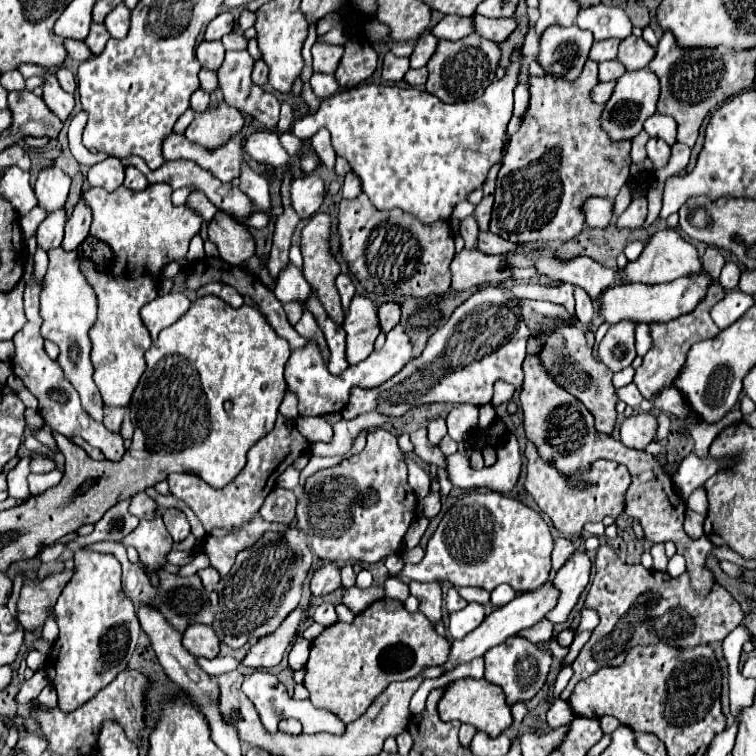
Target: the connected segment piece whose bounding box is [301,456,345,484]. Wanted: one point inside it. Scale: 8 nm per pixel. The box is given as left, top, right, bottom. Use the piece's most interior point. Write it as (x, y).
(316, 463)

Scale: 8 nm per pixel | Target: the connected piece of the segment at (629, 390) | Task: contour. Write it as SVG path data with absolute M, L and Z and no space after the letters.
M627 384L627 386L619 388L619 398L621 398L627 406L633 406L633 408L637 408L637 406L641 404L641 400L643 400L643 396L637 392L637 386L635 386L635 384Z

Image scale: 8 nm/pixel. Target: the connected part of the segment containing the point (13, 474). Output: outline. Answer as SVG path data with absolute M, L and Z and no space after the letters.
M23 458L13 470L7 472L7 484L9 484L9 496L16 499L27 499L30 495L29 486L27 486L27 476L29 476L29 462L31 458Z

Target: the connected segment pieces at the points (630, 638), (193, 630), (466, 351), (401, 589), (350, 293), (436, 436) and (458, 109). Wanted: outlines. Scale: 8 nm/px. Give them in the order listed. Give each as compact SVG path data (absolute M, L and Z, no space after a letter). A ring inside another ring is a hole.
M609 544L597 550L595 568L597 574L585 604L599 612L601 622L573 662L575 674L561 692L561 700L565 702L569 702L577 682L595 674L599 668L623 664L627 650L637 644L665 642L675 648L713 644L737 628L745 616L741 604L719 583L715 583L707 596L699 596L691 588L687 574L673 578L667 572L647 570L641 564L625 564ZM681 584L685 584L685 588Z
M193 624L191 628L187 628L187 632L183 634L183 646L193 654L193 656L203 656L203 658L215 658L219 654L219 646L221 640L217 638L215 630L211 626L203 626L203 624Z
M483 286L479 292L475 292L469 300L465 300L449 318L449 322L439 328L427 342L427 348L423 350L423 354L415 360L411 360L397 376L393 376L387 384L381 384L379 388L365 392L361 388L355 388L355 392L351 392L351 400L347 404L347 408L341 412L345 420L357 418L359 414L377 410L381 414L387 416L403 416L409 408L415 408L419 404L431 404L431 402L453 402L453 404L475 404L475 406L483 406L489 404L493 398L493 384L497 380L505 380L509 384L521 386L523 384L523 370L521 370L521 362L527 354L527 340L531 338L531 332L527 328L521 330L521 316L519 316L519 302L513 294L507 294L503 286ZM455 352L455 366L449 362L447 354ZM445 360L447 366L447 374L441 376L439 384L437 384L437 376L433 374L433 370L437 370L437 364Z
M387 578L385 580L385 594L389 598L405 602L407 596L409 596L409 586L403 580L399 580L399 578Z
M341 274L337 276L337 290L341 294L341 302L343 302L343 310L349 308L349 302L351 298L355 296L355 284L353 284L353 278L349 274Z
M433 420L429 426L429 440L437 446L441 442L441 438L447 434L447 426L445 426L445 420Z
M515 52L505 78L495 80L495 84L491 84L481 98L459 104L445 104L419 88L365 84L359 88L343 90L341 94L323 100L317 114L309 114L295 122L293 134L297 138L309 138L319 128L329 128L335 152L351 164L351 170L361 180L363 192L369 196L375 208L401 208L417 216L423 224L445 220L451 216L457 202L465 200L469 192L483 186L491 164L501 160L503 136L513 116L513 88L517 86L519 66L521 52Z

